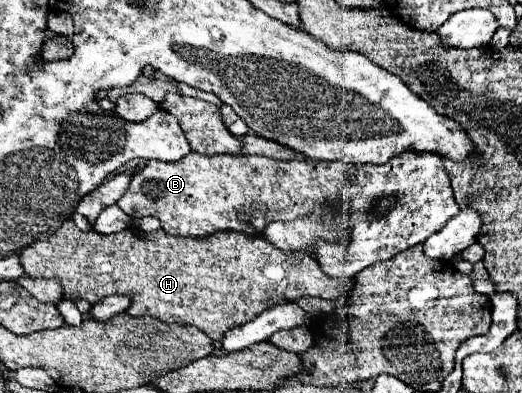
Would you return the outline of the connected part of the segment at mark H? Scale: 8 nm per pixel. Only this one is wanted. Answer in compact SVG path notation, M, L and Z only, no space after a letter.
M66 219L60 229L46 241L36 241L34 245L18 251L24 275L42 277L42 279L58 279L62 285L64 299L86 299L88 303L96 303L108 295L126 295L130 297L130 307L126 313L130 317L156 317L164 323L184 323L194 325L204 331L212 341L222 341L222 335L228 327L250 321L254 315L262 311L296 301L300 297L320 297L320 299L340 299L348 297L354 279L334 279L328 277L316 259L308 253L298 251L282 251L276 249L262 235L246 235L238 231L220 231L208 237L176 237L168 235L162 229L144 233L136 229L124 229L120 233L102 235L98 231L82 233L76 229L72 219Z

